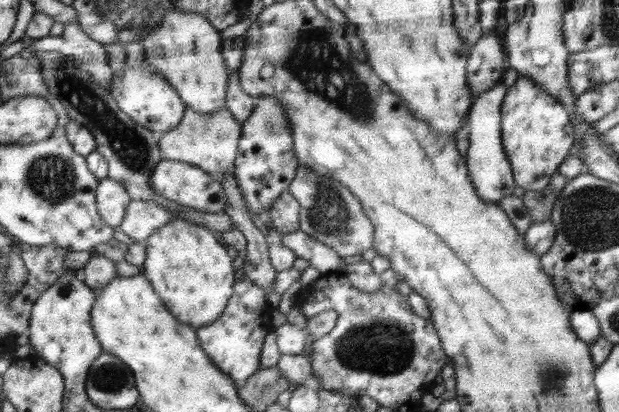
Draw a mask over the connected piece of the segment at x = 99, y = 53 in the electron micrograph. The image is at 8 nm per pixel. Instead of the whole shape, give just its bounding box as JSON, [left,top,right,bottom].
[26,22,112,91]

